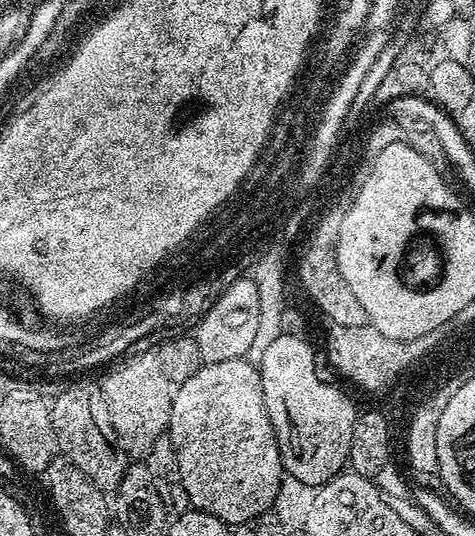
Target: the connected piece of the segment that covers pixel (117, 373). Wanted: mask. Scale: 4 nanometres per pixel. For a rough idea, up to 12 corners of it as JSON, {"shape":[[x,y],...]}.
{"shape":[[155,351],[98,383],[125,456],[168,431],[174,385]]}

